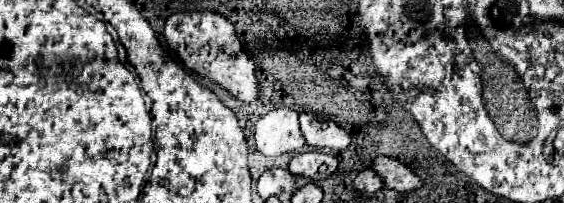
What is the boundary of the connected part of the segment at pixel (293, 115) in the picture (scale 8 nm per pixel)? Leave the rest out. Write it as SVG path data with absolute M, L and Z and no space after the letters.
M287 107L269 111L255 123L257 151L267 157L279 157L285 153L301 151L305 139L299 131L299 113Z

